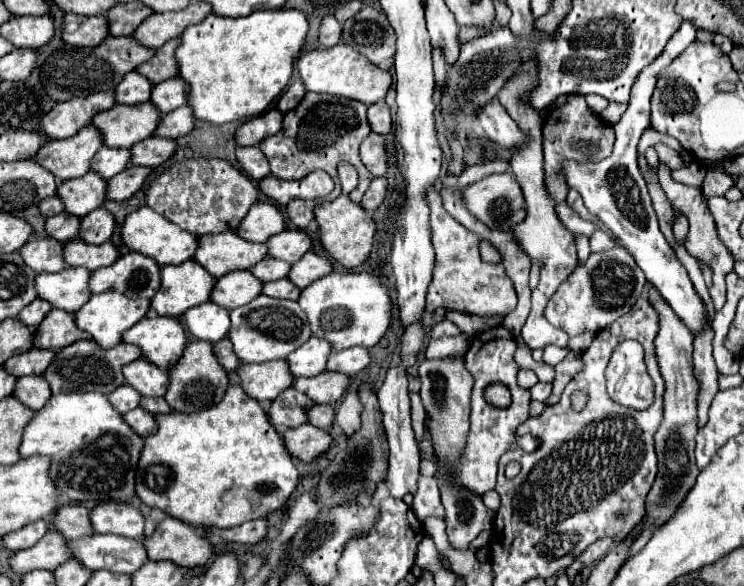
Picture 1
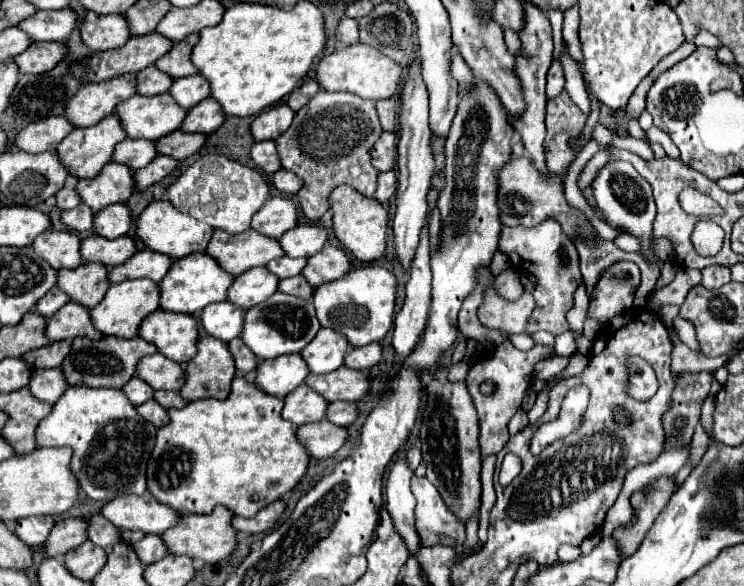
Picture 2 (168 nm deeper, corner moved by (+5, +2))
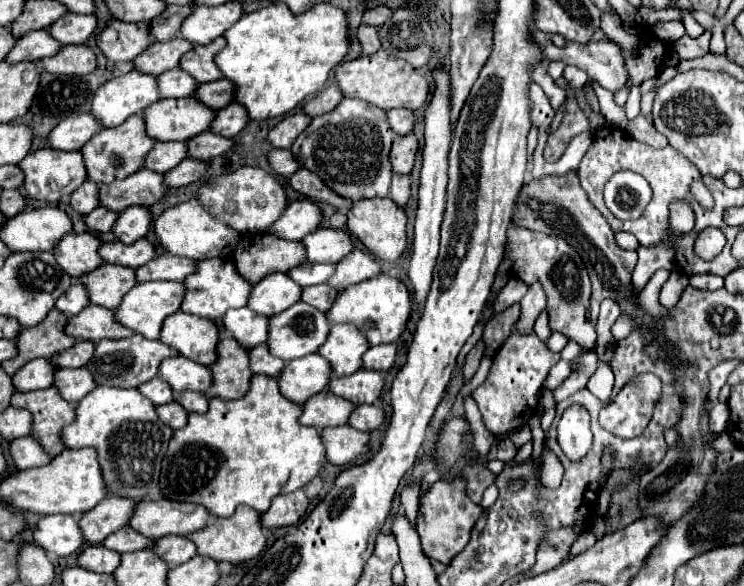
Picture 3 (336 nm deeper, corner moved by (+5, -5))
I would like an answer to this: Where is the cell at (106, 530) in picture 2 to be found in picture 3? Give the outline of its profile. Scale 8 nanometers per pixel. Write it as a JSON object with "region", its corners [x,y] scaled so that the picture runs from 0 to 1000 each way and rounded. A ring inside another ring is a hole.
{"region":[[[167,898],[156,908],[151,908],[151,915],[145,915],[137,932],[153,939],[153,942],[180,942],[180,939],[194,939],[194,935],[204,935],[207,922],[199,922],[196,915],[188,915],[185,908],[177,908],[177,901]]]}

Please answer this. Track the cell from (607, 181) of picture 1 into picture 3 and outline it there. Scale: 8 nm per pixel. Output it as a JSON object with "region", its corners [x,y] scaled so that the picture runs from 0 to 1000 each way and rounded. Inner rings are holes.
{"region":[[[831,294],[817,307],[812,321],[812,345],[817,358],[833,375],[858,375],[874,341],[874,314],[855,294]]]}

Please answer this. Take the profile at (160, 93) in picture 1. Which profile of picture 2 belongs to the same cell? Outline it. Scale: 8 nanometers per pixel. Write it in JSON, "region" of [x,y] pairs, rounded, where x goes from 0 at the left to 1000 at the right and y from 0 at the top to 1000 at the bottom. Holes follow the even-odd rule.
{"region":[[[255,128],[255,131],[237,135],[226,159],[228,159],[247,186],[258,186],[258,179],[266,179],[269,172],[274,172],[274,169],[280,166],[282,152],[280,152],[280,138],[274,138],[274,131],[269,131],[269,128]]]}

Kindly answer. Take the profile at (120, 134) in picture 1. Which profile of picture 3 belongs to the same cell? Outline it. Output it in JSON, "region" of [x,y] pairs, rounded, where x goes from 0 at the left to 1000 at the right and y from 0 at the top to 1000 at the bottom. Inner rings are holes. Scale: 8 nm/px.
{"region":[[[261,164],[220,167],[194,188],[196,229],[212,242],[250,242],[280,222],[288,188],[280,188]],[[220,229],[220,232],[212,232]]]}

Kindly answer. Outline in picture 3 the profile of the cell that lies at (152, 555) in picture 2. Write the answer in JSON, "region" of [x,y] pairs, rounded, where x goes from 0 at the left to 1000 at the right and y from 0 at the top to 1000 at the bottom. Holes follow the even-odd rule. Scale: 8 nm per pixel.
{"region":[[[218,915],[207,925],[204,939],[228,966],[247,962],[263,949],[263,932],[247,915]]]}

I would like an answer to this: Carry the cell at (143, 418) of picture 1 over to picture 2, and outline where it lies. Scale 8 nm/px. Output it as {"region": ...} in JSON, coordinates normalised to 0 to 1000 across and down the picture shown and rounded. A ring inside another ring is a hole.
{"region":[[[196,684],[194,691],[188,691],[185,695],[185,705],[194,712],[194,715],[199,715],[202,722],[207,722],[210,729],[218,729],[218,725],[223,725],[226,718],[228,718],[228,712],[226,712],[226,701],[212,688],[212,684]]]}

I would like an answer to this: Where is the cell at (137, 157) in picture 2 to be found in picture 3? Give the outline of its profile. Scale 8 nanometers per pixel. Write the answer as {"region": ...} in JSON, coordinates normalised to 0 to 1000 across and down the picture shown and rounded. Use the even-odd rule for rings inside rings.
{"region":[[[210,242],[207,253],[194,266],[194,287],[204,294],[223,294],[226,287],[242,280],[242,273],[253,270],[247,242]]]}

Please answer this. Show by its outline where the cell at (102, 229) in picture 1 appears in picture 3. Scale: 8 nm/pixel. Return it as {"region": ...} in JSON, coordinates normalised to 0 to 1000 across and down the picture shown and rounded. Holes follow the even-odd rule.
{"region":[[[177,352],[159,365],[159,375],[151,386],[151,399],[156,410],[161,410],[167,416],[177,416],[196,403],[202,382],[204,382],[204,369],[202,369],[199,355]]]}

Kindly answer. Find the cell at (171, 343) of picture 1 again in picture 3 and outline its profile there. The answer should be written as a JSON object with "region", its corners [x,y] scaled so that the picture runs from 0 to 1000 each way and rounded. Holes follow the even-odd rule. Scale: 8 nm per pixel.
{"region":[[[234,532],[218,553],[215,584],[239,597],[247,611],[282,625],[290,614],[293,556],[285,546],[269,546],[269,539]]]}

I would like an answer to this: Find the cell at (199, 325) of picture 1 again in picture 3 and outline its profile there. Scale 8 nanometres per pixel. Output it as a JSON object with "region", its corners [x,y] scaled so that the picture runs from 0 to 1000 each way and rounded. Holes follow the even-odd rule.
{"region":[[[320,526],[301,536],[298,556],[320,580],[325,594],[339,594],[355,584],[355,573],[360,570],[360,539],[341,536],[333,526]]]}

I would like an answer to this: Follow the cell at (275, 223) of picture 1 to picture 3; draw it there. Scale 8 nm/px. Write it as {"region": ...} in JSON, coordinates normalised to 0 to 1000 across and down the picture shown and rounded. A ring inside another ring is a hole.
{"region":[[[395,341],[382,355],[376,375],[371,375],[360,389],[360,396],[382,410],[406,410],[411,399],[427,389],[430,375],[433,375],[433,362],[427,348],[417,341]]]}

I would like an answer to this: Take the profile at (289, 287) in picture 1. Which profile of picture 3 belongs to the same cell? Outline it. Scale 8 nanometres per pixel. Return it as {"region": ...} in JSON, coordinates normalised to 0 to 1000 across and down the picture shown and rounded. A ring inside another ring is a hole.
{"region":[[[427,485],[427,488],[411,488],[406,495],[406,515],[427,526],[430,532],[438,532],[446,522],[446,512],[452,509],[454,495],[441,491],[441,485]]]}

